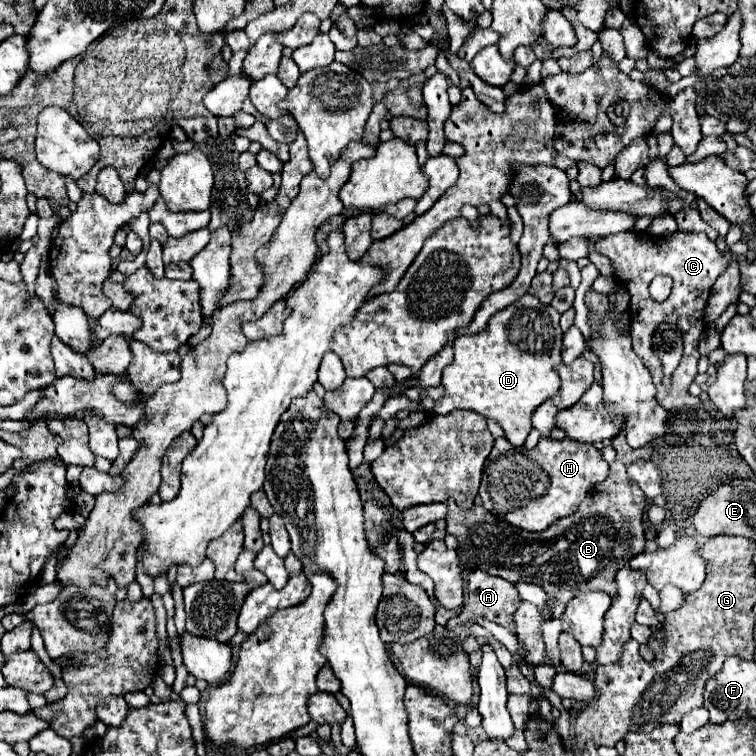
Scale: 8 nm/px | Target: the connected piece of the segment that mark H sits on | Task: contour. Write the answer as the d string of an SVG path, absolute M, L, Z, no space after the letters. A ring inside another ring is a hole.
M497 438L485 462L479 496L483 506L501 520L529 532L541 532L563 516L571 516L589 488L603 482L609 466L595 446L577 444L575 440L541 438L531 450L509 444L507 438Z

